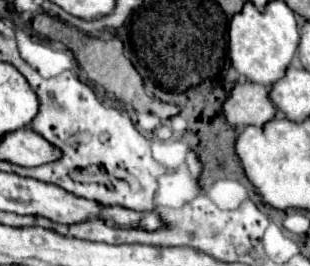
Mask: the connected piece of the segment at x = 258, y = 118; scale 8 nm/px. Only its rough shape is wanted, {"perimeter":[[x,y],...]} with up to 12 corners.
{"perimeter":[[237,82],[223,112],[233,126],[263,126],[277,108],[269,88]]}

